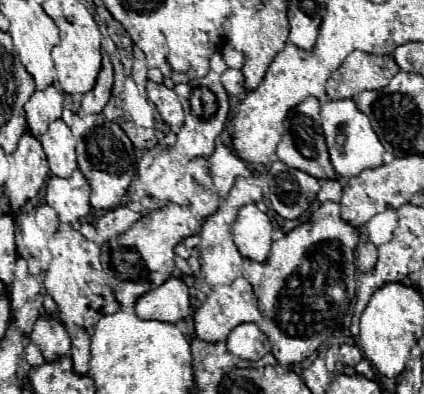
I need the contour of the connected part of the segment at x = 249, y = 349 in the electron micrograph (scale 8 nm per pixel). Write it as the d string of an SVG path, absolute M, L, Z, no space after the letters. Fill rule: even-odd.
M241 323L227 335L227 349L233 357L257 361L271 351L267 337L253 323Z

